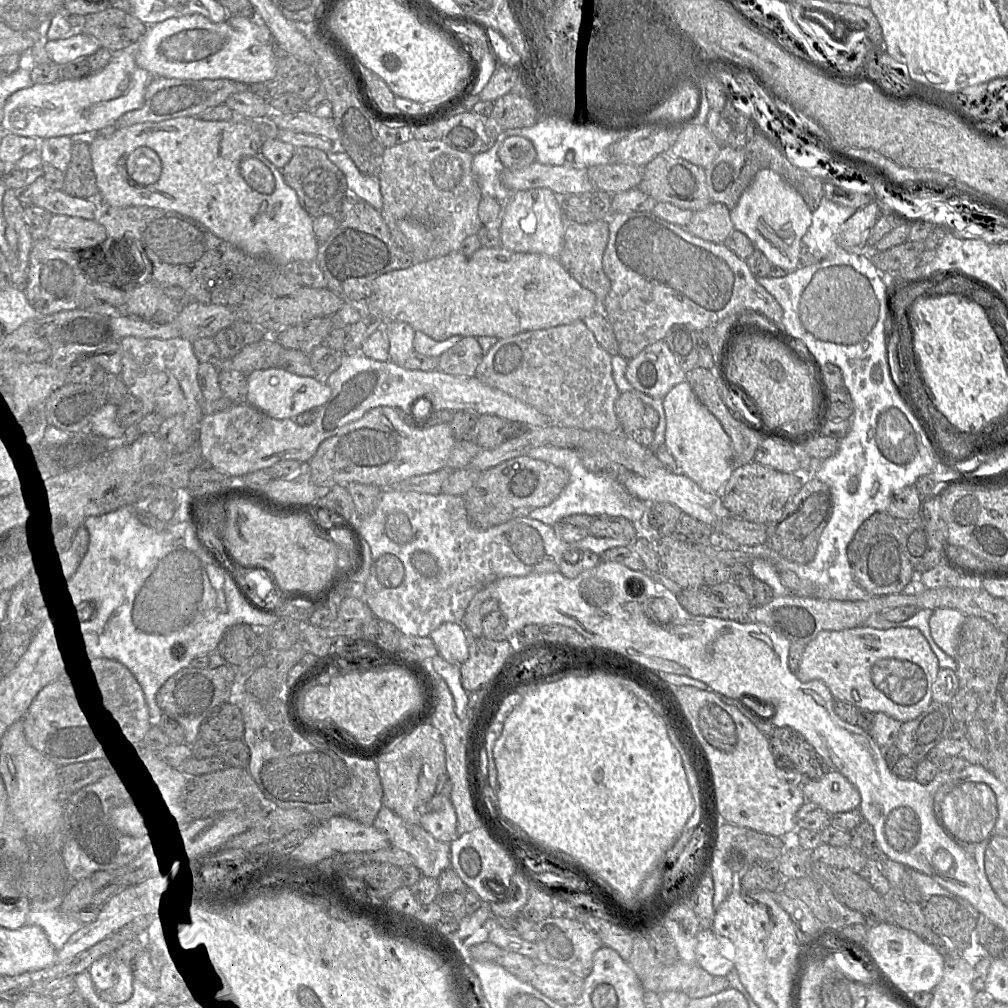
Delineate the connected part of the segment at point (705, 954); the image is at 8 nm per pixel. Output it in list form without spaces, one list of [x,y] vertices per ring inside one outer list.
[[[702,927],[698,932],[695,954],[696,963],[712,975],[726,976],[734,968],[733,945],[731,941],[725,937],[717,935],[712,928]]]

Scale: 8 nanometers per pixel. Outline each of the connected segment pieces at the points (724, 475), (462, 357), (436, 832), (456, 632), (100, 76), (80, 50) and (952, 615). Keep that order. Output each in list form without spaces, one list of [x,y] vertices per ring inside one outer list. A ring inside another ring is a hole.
[[[685,380],[663,398],[666,416],[665,445],[680,472],[706,492],[720,495],[733,471],[732,442],[717,418],[699,401]]]
[[[464,337],[441,354],[437,370],[455,376],[475,376],[483,357],[477,338]]]
[[[452,804],[441,810],[426,813],[420,819],[420,825],[436,840],[451,843],[457,839],[457,816]]]
[[[443,623],[429,637],[447,662],[460,666],[468,659],[471,638],[462,623]]]
[[[136,43],[113,53],[107,66],[97,73],[49,84],[33,84],[12,94],[4,106],[1,129],[5,133],[35,139],[90,137],[112,125],[126,112],[140,109],[146,88],[154,76],[136,64]]]
[[[75,31],[69,38],[48,40],[46,51],[58,65],[72,62],[83,56],[94,54],[101,47],[99,41],[91,35]]]
[[[938,608],[929,619],[930,633],[935,643],[949,656],[956,655],[961,627],[966,616],[952,608]]]

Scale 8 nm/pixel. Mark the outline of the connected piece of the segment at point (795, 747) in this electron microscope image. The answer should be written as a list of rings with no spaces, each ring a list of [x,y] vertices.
[[[775,727],[769,746],[782,779],[790,785],[815,782],[831,770],[816,748],[790,727]]]

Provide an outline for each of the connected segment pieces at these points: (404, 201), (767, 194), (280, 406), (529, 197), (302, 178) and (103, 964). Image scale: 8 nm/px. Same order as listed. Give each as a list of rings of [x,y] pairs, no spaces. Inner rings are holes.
[[[415,140],[385,148],[378,175],[383,200],[382,217],[392,239],[415,262],[425,262],[457,252],[462,242],[483,226],[478,215],[481,189],[472,171],[473,155],[451,148],[440,140]],[[400,219],[424,223],[433,234],[429,248],[417,248],[397,228]]]
[[[762,169],[755,175],[736,206],[730,210],[730,219],[734,229],[746,235],[772,266],[788,272],[799,267],[800,243],[811,225],[812,212],[801,195],[776,172]]]
[[[282,368],[258,370],[247,377],[246,403],[274,419],[291,419],[322,406],[331,396],[331,388],[317,377],[302,377]]]
[[[547,188],[513,192],[504,204],[498,221],[501,246],[513,252],[544,254],[558,258],[567,224],[562,213],[563,201],[564,194],[555,194]]]
[[[296,147],[291,160],[281,168],[285,182],[296,192],[301,206],[314,219],[332,215],[338,202],[349,194],[346,178],[327,154],[313,147]]]
[[[106,955],[94,961],[88,971],[98,995],[103,1000],[112,1004],[121,1004],[131,998],[133,994],[133,975],[129,964],[117,960],[114,955]]]

